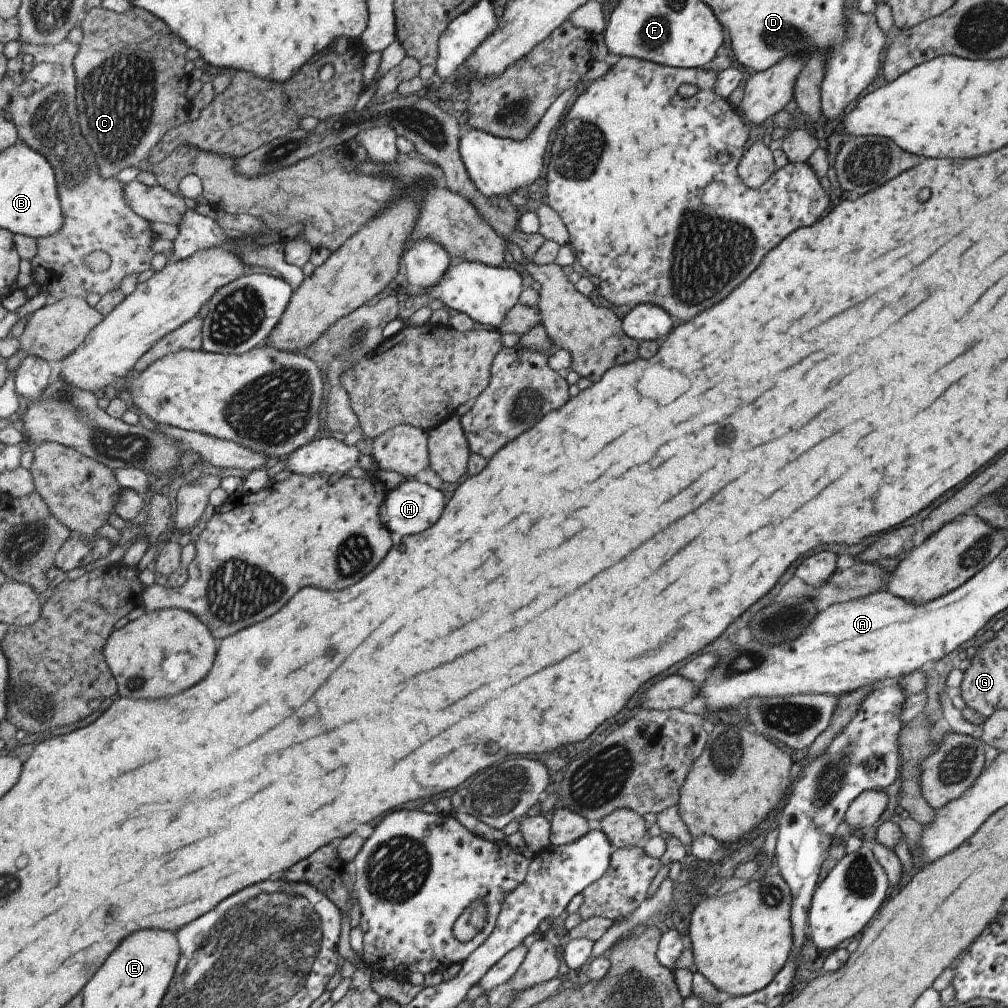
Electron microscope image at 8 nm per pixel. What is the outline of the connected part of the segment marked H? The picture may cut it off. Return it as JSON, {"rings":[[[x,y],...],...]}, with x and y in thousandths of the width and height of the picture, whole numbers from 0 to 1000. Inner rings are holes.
{"rings":[[[402,475],[400,480],[387,486],[377,504],[377,513],[379,519],[386,524],[390,530],[406,532],[406,530],[416,530],[424,524],[428,524],[439,510],[443,500],[443,494],[438,486],[432,486],[422,478],[416,478],[413,475]]]}

